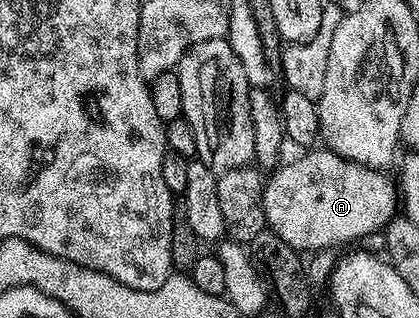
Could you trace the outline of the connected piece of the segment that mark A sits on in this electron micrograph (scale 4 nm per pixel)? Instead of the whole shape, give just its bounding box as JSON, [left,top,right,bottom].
[261,149,399,253]

